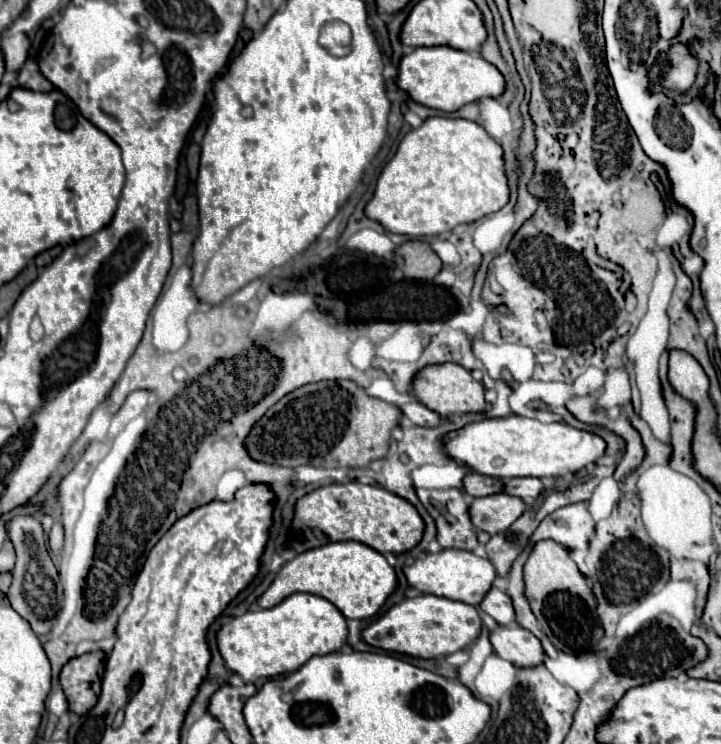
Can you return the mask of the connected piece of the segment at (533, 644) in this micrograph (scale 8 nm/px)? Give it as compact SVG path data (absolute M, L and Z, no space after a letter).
M517 624L499 626L497 630L493 630L491 644L495 648L495 654L519 668L535 668L545 660L539 638Z

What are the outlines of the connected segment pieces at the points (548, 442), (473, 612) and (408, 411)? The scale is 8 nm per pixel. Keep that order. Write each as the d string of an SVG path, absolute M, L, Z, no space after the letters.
M511 414L505 418L473 422L457 432L449 432L445 436L445 448L451 458L463 462L475 472L507 480L517 476L555 478L567 472L577 472L597 462L605 454L607 444L601 436L577 430L565 422L543 424L535 418Z
M427 594L427 596L407 598L395 604L387 614L365 626L363 640L371 646L415 658L437 658L437 656L449 656L473 644L475 636L479 636L481 632L481 626L483 622L475 606L449 600L443 596Z
M409 402L405 406L401 406L401 412L411 420L415 422L417 426L439 426L441 422L441 416L433 410L429 410L425 404L421 402Z

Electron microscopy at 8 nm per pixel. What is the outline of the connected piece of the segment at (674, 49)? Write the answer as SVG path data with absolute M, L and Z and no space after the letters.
M673 44L669 48L669 64L665 74L665 86L675 90L689 90L697 72L697 60L691 56L689 46Z

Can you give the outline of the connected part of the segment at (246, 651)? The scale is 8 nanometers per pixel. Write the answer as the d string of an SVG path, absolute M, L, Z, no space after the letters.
M293 594L275 608L247 612L239 618L233 618L219 630L217 642L227 668L237 672L245 682L255 682L259 678L275 678L281 674L291 674L299 670L311 656L325 656L341 650L347 644L347 618L329 600L321 596Z

